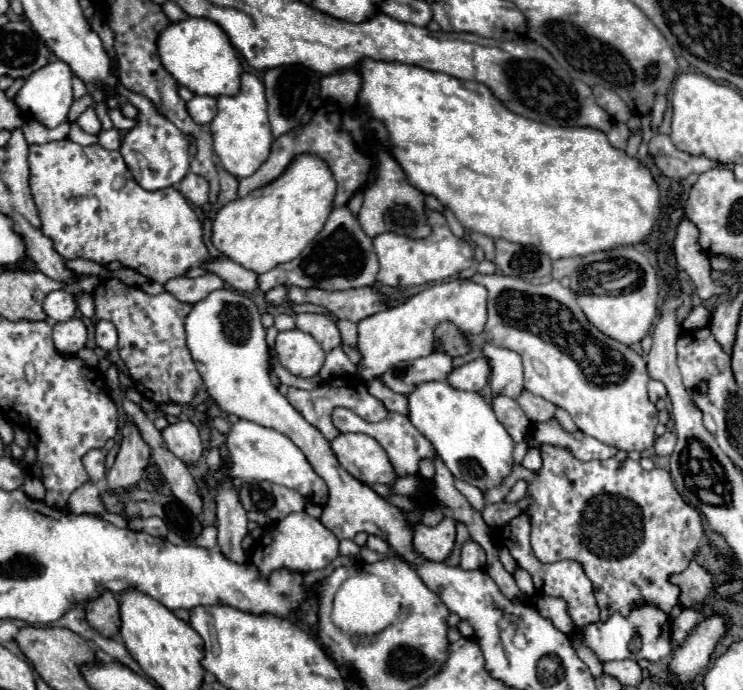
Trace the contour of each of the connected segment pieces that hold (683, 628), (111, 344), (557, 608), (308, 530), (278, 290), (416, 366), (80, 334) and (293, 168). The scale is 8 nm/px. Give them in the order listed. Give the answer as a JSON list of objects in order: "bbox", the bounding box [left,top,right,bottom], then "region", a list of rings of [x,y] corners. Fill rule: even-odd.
[{"bbox":[672,609,700,643],"region":[[[682,609],[682,613],[672,619],[672,639],[680,643],[688,635],[688,631],[698,623],[698,617],[700,615],[696,609]]]},{"bbox":[96,321,118,351],"region":[[[98,321],[96,323],[96,343],[98,343],[98,347],[102,347],[106,351],[116,349],[118,333],[116,333],[116,327],[110,321]]]},{"bbox":[536,597,574,633],"region":[[[540,597],[538,603],[536,603],[536,609],[540,611],[540,615],[552,619],[552,623],[564,631],[564,633],[572,633],[574,631],[574,623],[572,619],[568,619],[568,611],[564,607],[564,601],[562,599],[556,599],[556,597]]]},{"bbox":[250,511,340,577],"region":[[[300,511],[278,521],[272,529],[264,533],[258,545],[254,547],[250,561],[252,565],[256,565],[258,573],[264,577],[268,577],[270,573],[278,569],[292,569],[298,573],[306,573],[310,569],[328,567],[340,555],[338,545],[340,545],[338,537],[330,529],[326,529],[320,519],[310,517],[306,511]]]},{"bbox":[266,285,288,305],"region":[[[278,285],[278,287],[274,287],[274,289],[270,289],[270,291],[266,293],[266,301],[274,303],[274,305],[284,303],[286,299],[288,299],[288,287],[286,287],[286,285]]]},{"bbox":[382,353,452,395],"region":[[[430,353],[420,359],[412,361],[402,361],[396,367],[390,367],[384,375],[382,381],[396,393],[410,395],[416,385],[426,383],[426,381],[444,381],[452,373],[452,357],[446,353]]]},{"bbox":[54,317,86,355],"region":[[[80,317],[54,325],[54,347],[62,355],[76,355],[86,343],[86,325]]]},{"bbox":[212,155,336,273],"region":[[[298,155],[284,175],[252,191],[242,199],[226,203],[212,219],[212,245],[254,273],[266,273],[280,263],[296,259],[304,247],[322,231],[332,211],[336,181],[328,165],[314,155]]]}]

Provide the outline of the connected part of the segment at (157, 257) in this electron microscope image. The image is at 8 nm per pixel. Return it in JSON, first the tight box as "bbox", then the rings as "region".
{"bbox":[30,139,210,283],"region":[[[70,139],[52,141],[46,145],[30,145],[30,191],[38,207],[42,231],[54,241],[56,251],[64,259],[84,257],[100,265],[120,261],[122,265],[140,271],[150,281],[166,283],[172,277],[182,277],[190,267],[210,261],[202,241],[202,225],[180,195],[178,189],[166,187],[160,191],[142,189],[128,171],[120,151],[108,151],[100,145],[82,147]]]}

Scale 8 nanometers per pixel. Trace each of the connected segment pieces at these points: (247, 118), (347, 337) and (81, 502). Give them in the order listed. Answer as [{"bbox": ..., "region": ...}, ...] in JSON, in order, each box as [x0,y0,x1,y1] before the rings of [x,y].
[{"bbox":[210,75,274,179],"region":[[[242,75],[242,87],[236,97],[218,97],[218,115],[210,123],[210,133],[214,139],[214,153],[218,155],[220,165],[238,179],[254,175],[256,169],[268,159],[274,139],[268,127],[264,83],[256,75]]]},{"bbox":[336,319,358,347],"region":[[[338,319],[336,325],[338,325],[338,331],[340,331],[340,335],[342,335],[342,341],[348,343],[348,345],[352,345],[352,347],[356,347],[356,335],[358,335],[356,323],[346,321],[346,319]]]},{"bbox":[68,483,126,527],"region":[[[86,483],[84,487],[76,489],[70,499],[68,499],[68,511],[74,513],[74,515],[80,515],[80,513],[88,513],[88,515],[98,515],[102,517],[104,521],[110,521],[114,523],[116,527],[126,527],[126,519],[122,515],[116,515],[116,513],[110,513],[106,511],[102,499],[100,499],[100,493],[96,489],[94,483]]]}]

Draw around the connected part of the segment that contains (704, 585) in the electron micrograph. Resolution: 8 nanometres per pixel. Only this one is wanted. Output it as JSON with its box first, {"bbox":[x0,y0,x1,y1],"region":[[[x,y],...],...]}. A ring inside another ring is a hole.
{"bbox":[672,561,712,607],"region":[[[696,561],[680,575],[674,575],[672,583],[680,587],[680,607],[700,607],[712,595],[712,577]]]}

